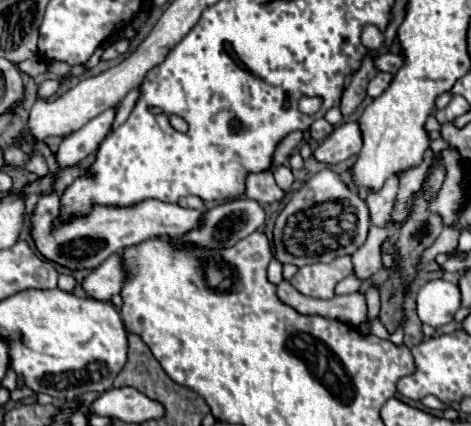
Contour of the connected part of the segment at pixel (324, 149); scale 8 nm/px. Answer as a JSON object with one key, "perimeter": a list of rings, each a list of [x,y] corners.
{"perimeter":[[[358,121],[338,125],[314,151],[314,157],[326,165],[338,165],[356,157],[362,149],[362,131]]]}

